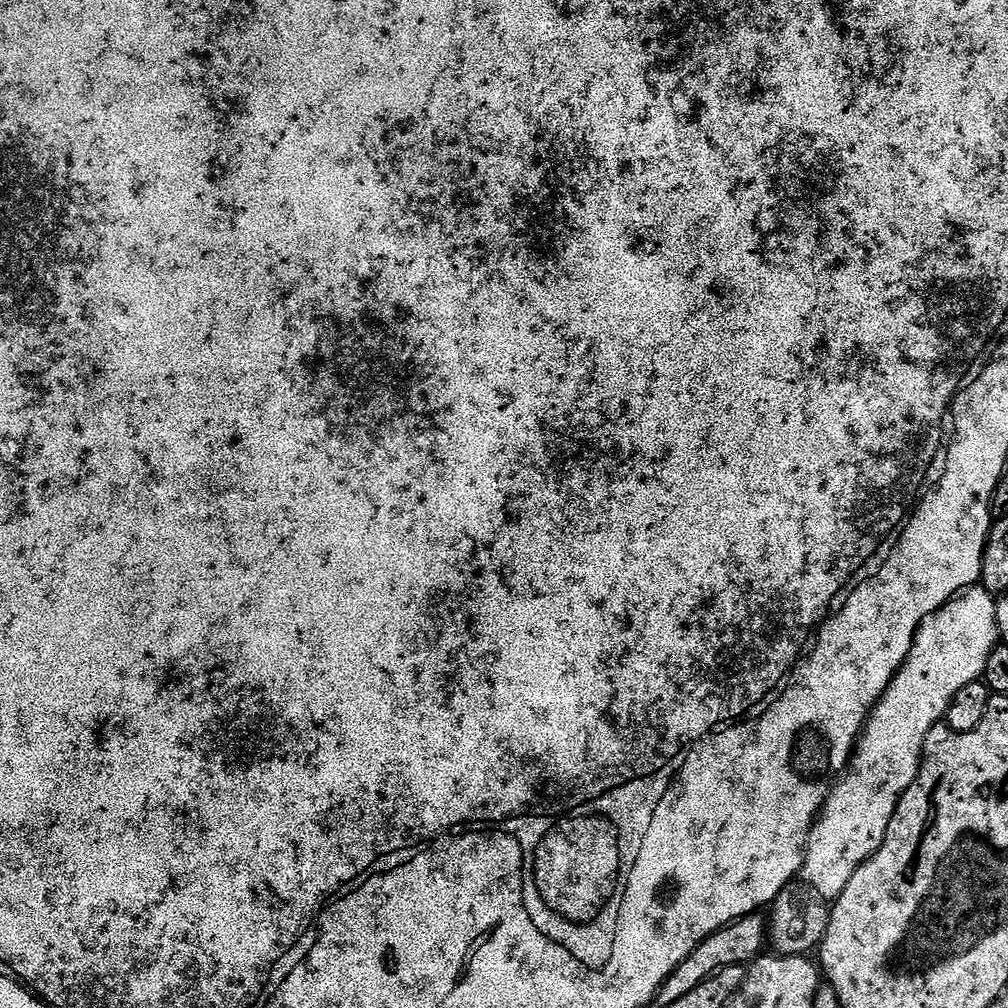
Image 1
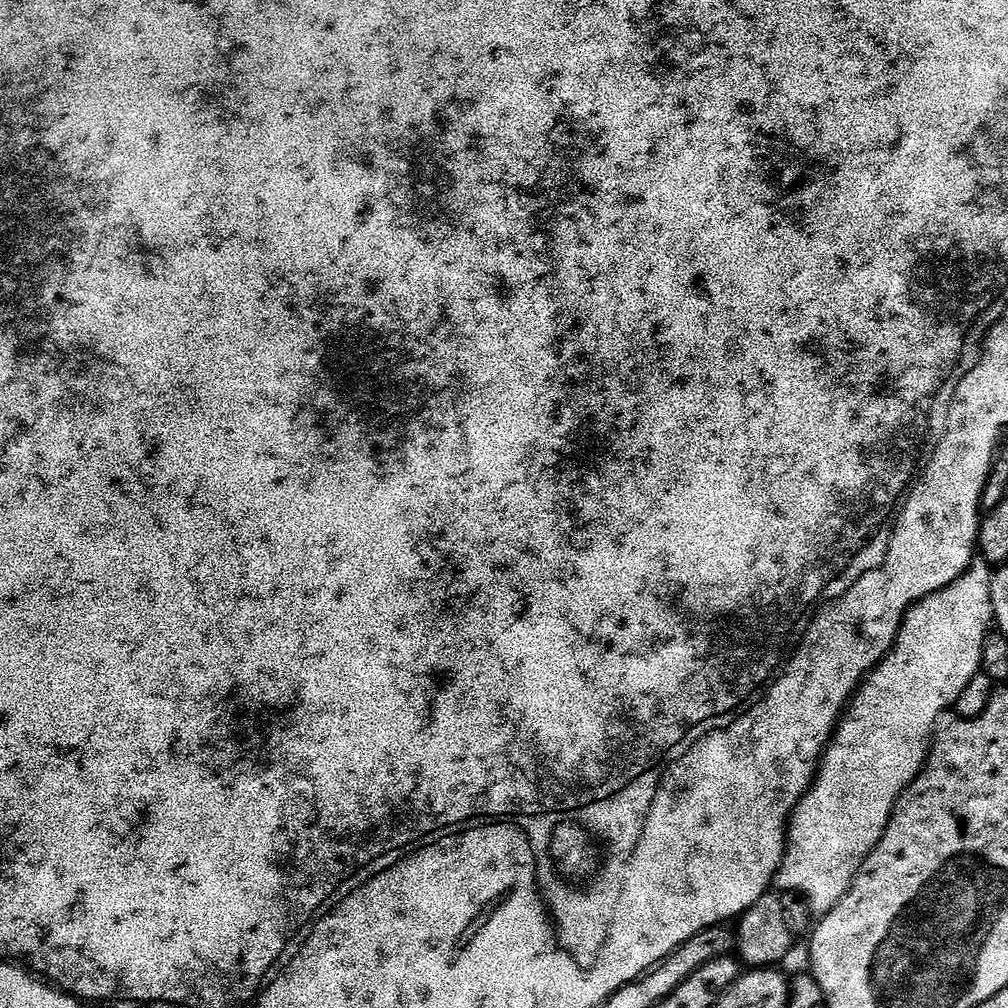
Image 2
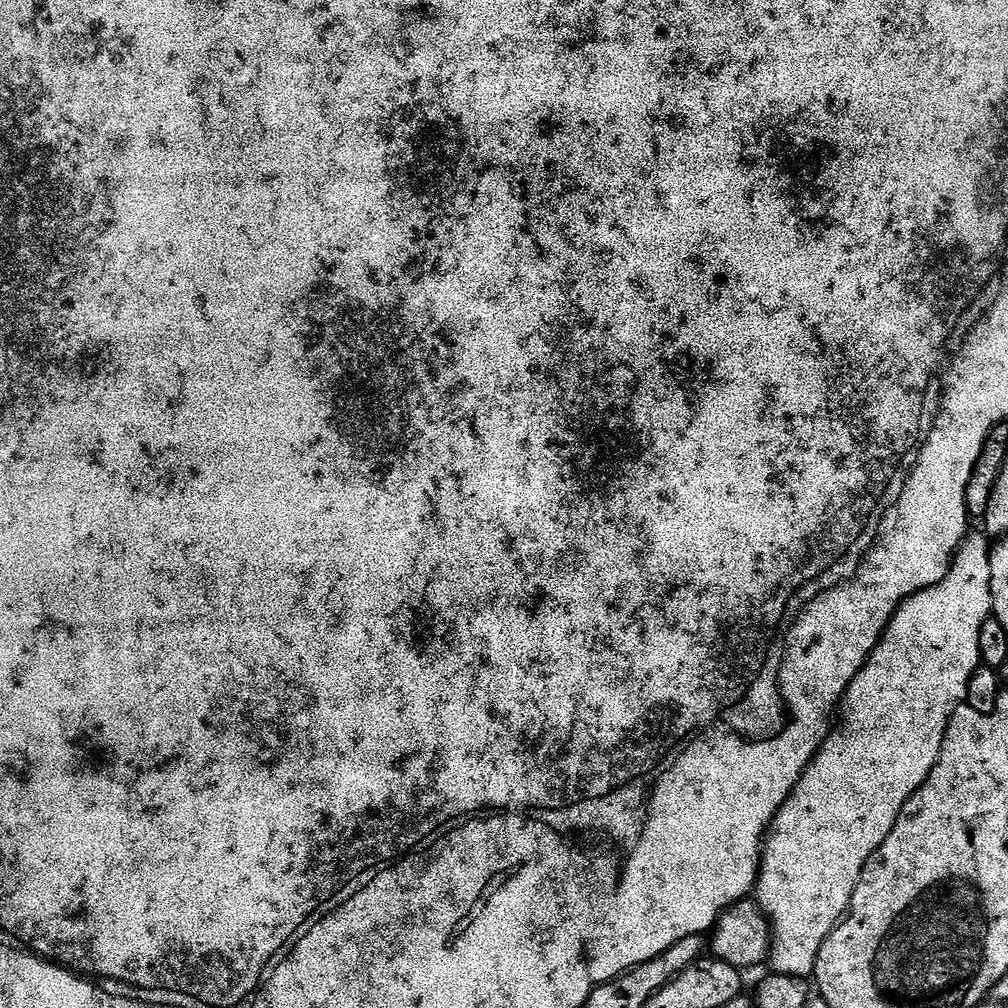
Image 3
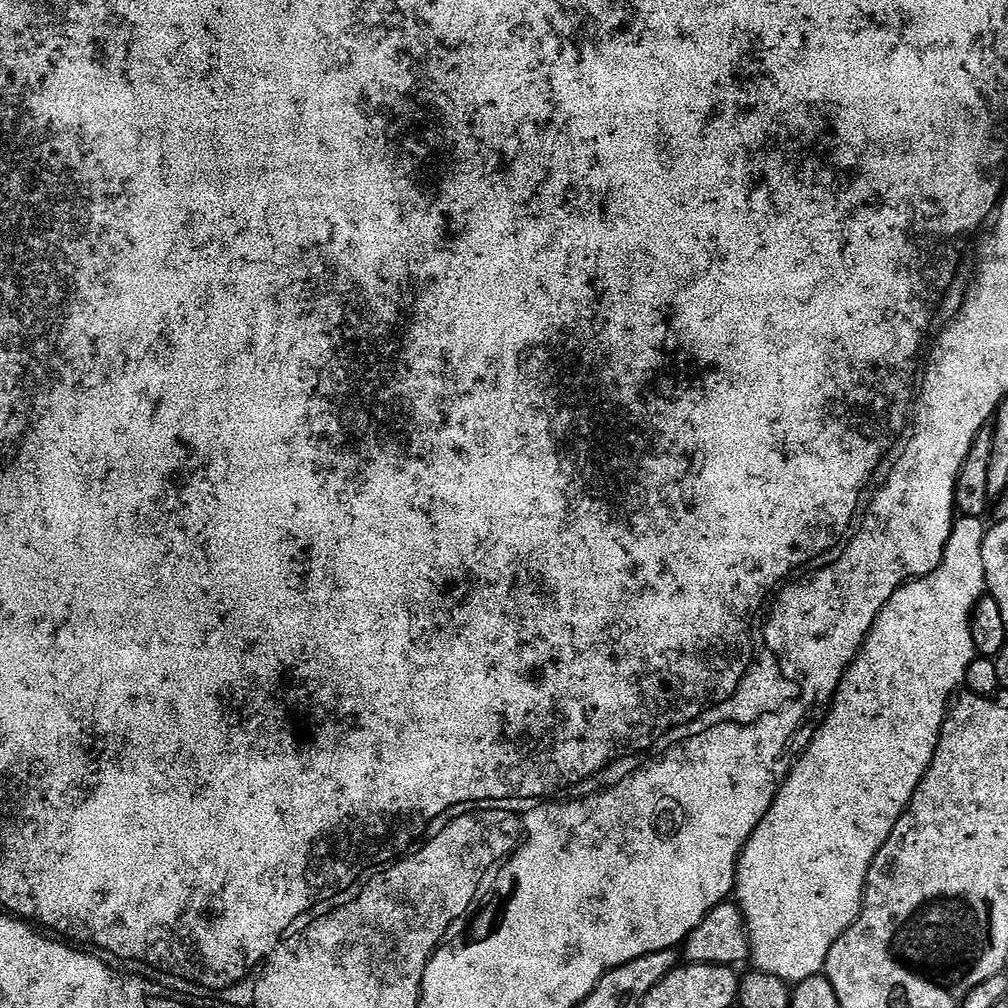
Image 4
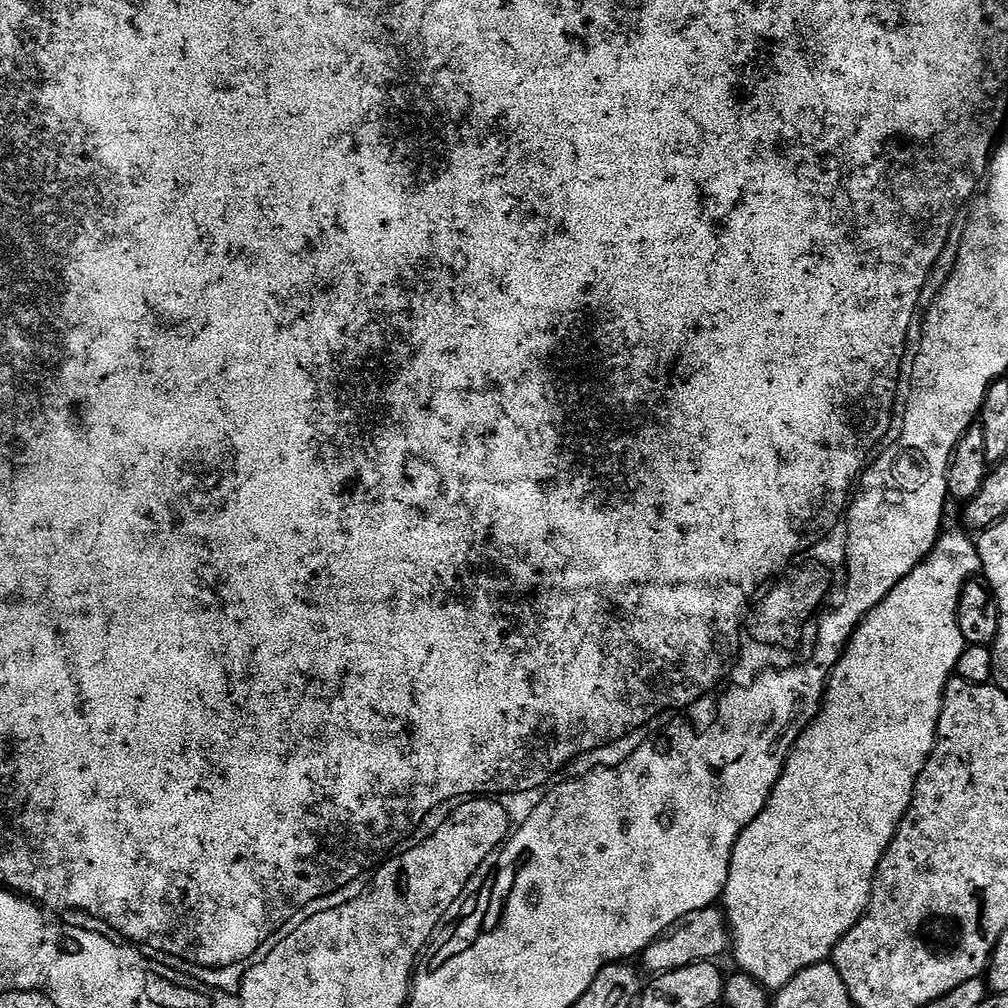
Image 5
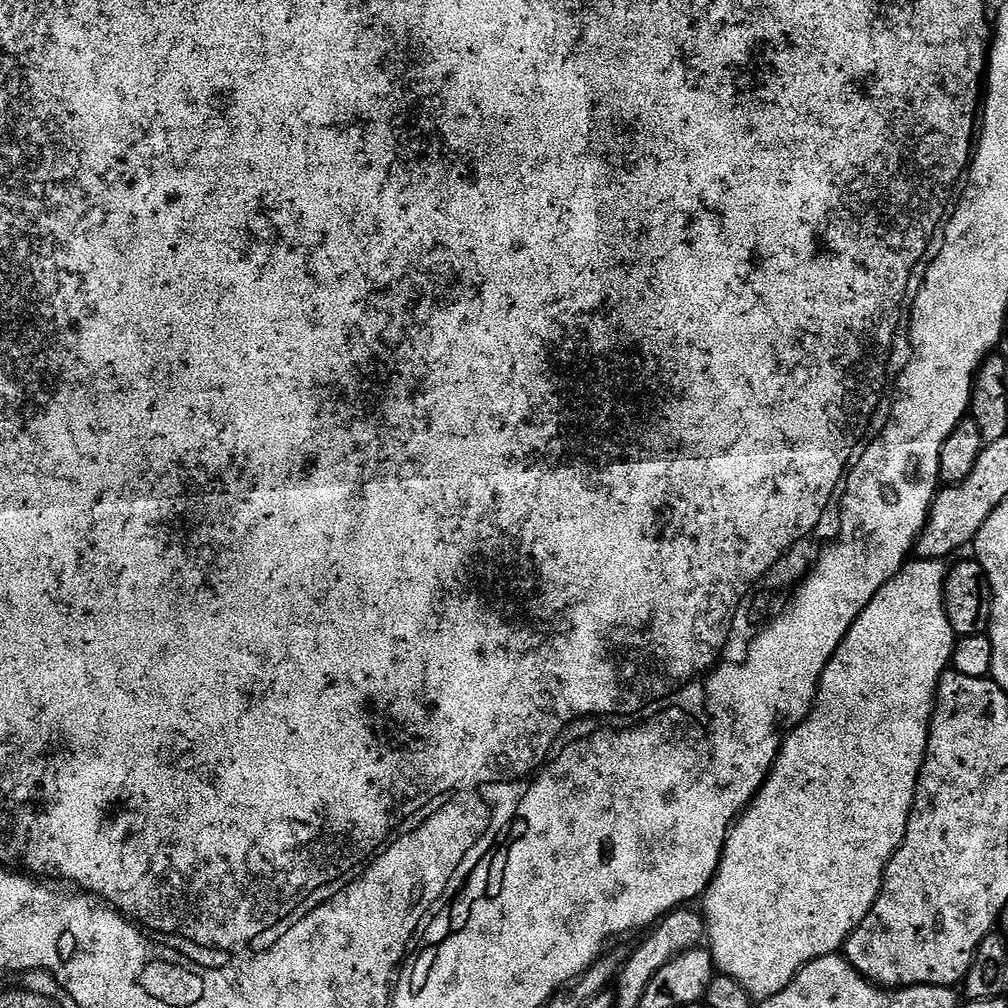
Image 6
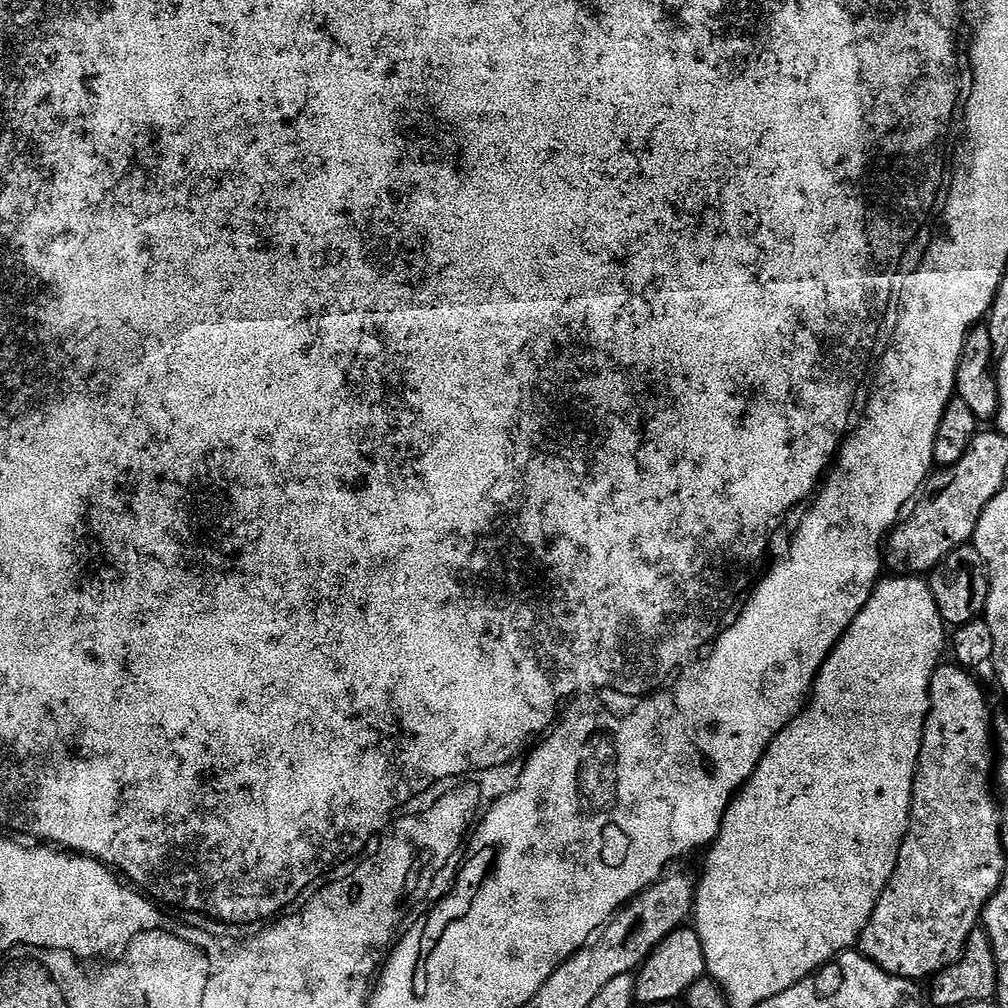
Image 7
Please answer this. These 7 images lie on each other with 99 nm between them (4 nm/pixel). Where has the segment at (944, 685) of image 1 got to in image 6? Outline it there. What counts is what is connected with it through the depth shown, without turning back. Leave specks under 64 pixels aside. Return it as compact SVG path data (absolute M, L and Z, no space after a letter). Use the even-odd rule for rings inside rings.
M909 559L900 569L900 573L862 610L862 614L850 626L838 650L830 658L820 675L820 684L816 688L816 703L811 712L796 729L789 732L780 745L780 752L772 772L752 799L751 804L740 813L728 841L724 844L724 857L712 880L712 885L702 897L702 915L706 925L706 944L712 953L715 971L722 976L734 978L750 993L753 1001L768 1000L774 994L786 990L790 982L810 962L823 956L839 953L847 942L848 936L870 914L878 894L882 890L884 871L894 853L900 849L900 843L908 829L908 819L912 813L912 804L916 800L916 783L924 765L924 755L928 749L928 727L932 724L932 709L936 702L936 689L940 686L940 675L949 671L952 652L958 639L956 631L950 626L950 618L944 609L944 583L948 577L949 565L944 560Z

